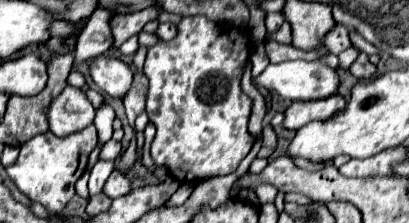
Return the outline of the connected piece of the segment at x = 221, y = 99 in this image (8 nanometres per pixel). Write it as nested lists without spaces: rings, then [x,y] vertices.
[[[186,16],[176,26],[176,36],[168,42],[158,42],[148,48],[144,74],[148,78],[146,112],[156,124],[156,136],[150,146],[150,156],[156,166],[166,166],[178,182],[198,182],[212,176],[236,172],[238,164],[248,156],[254,140],[248,134],[248,116],[252,98],[240,88],[240,78],[250,58],[250,32],[234,26],[218,24],[206,16]]]

